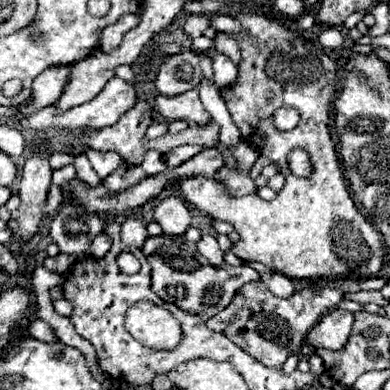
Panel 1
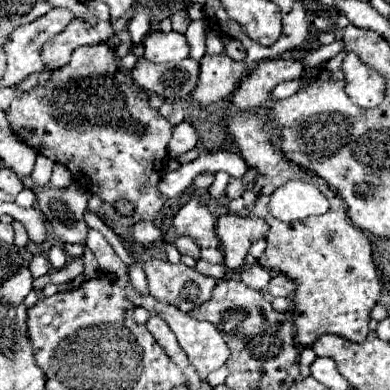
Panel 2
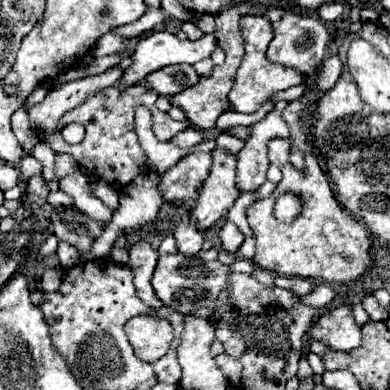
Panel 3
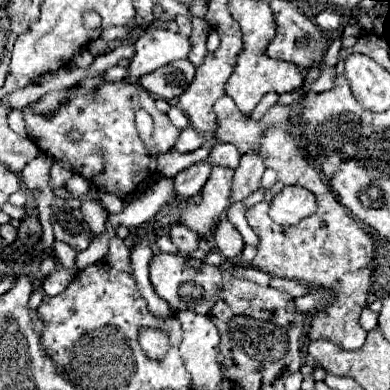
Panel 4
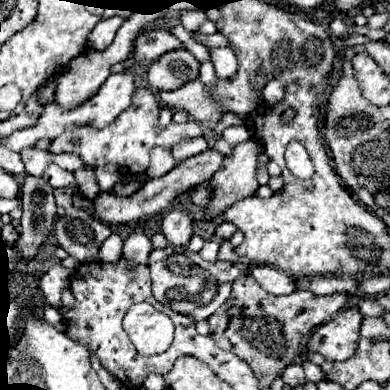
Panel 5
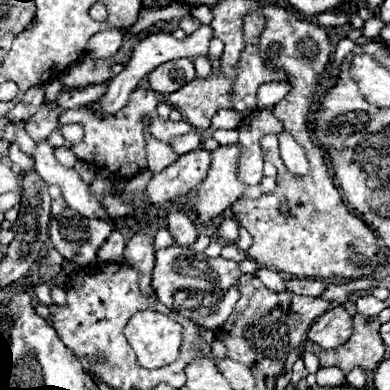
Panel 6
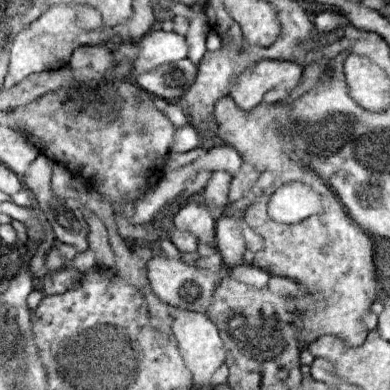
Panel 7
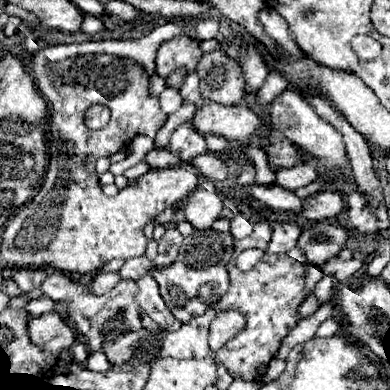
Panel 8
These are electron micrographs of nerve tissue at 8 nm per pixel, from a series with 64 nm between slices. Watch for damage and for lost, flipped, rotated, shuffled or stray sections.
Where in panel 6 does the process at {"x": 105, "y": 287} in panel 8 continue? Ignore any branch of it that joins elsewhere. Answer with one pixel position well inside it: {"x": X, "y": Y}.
{"x": 276, "y": 282}

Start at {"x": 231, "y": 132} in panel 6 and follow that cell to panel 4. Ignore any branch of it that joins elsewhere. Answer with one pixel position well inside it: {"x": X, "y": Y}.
{"x": 224, "y": 154}

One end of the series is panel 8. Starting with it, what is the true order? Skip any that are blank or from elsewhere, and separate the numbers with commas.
8, 1, 5, 6, 3, 4, 7, 2

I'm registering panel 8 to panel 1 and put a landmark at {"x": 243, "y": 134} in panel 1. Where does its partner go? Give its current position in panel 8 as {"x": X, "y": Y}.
{"x": 132, "y": 132}

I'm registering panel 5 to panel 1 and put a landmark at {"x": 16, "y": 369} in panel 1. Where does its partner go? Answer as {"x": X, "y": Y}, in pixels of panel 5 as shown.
{"x": 34, "y": 360}

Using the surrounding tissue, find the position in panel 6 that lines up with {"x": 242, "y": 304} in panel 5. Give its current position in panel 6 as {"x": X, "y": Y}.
{"x": 252, "y": 307}

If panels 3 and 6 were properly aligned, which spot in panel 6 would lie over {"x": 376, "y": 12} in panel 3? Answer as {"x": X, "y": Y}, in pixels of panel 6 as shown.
{"x": 377, "y": 27}

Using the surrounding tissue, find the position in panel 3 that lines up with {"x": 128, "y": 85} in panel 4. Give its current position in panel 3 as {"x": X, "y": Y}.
{"x": 131, "y": 82}

